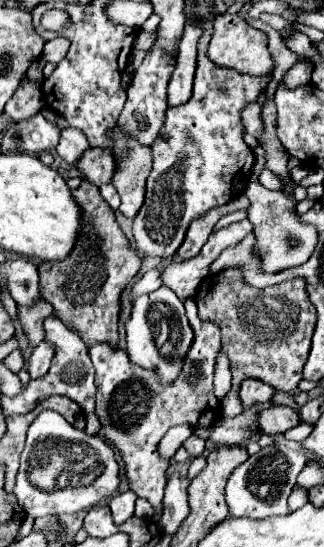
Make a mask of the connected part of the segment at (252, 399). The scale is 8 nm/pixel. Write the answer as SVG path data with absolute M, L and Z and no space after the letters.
M246 378L240 386L240 400L246 406L268 402L272 398L272 394L274 394L274 388L268 382L258 380L258 378Z

